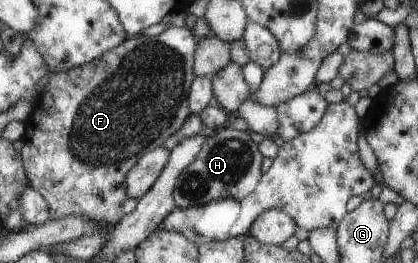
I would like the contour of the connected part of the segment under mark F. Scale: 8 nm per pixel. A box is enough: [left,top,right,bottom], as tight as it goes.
[19,27,196,227]

